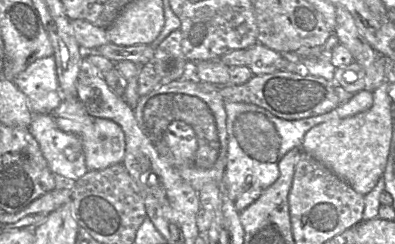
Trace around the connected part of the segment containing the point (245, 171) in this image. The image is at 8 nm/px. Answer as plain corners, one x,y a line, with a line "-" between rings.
359,91
346,103
322,115
297,120
276,117
268,110
248,103
225,102
228,132
227,160
224,183
228,197
234,202
248,187
260,187
263,190
273,184
279,177
279,162
286,153
300,148
307,131
316,125
332,119
343,119
367,111
373,104
370,91

